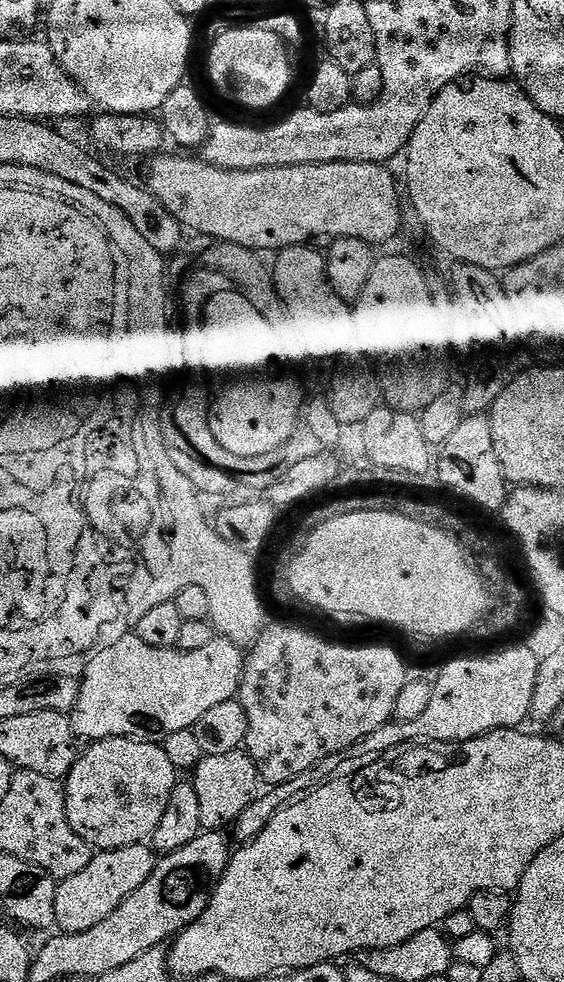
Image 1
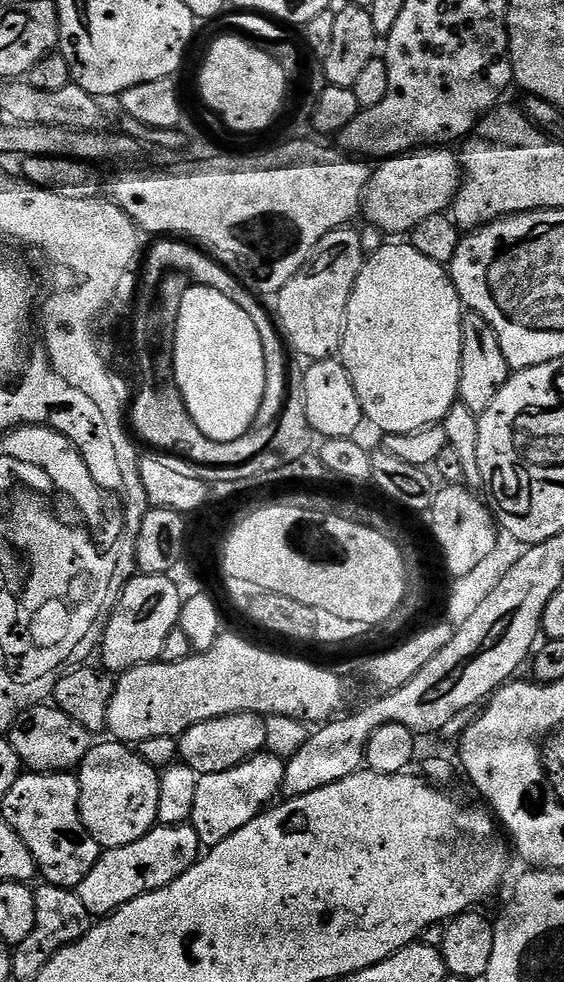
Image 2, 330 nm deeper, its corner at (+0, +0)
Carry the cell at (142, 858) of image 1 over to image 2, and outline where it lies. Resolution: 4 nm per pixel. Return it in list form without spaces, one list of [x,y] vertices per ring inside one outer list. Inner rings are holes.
[[[188,824],[157,826],[138,838],[138,842],[130,842],[130,846],[121,848],[109,848],[101,855],[94,870],[90,870],[90,874],[86,874],[80,883],[78,895],[82,898],[82,906],[86,906],[88,915],[93,918],[107,918],[122,906],[134,902],[134,898],[165,888],[186,874],[186,870],[195,866],[201,855],[198,834]]]

